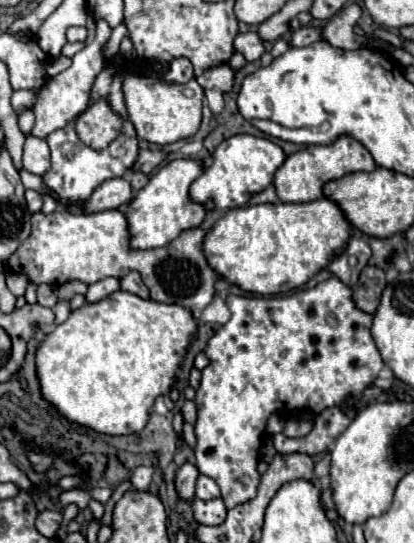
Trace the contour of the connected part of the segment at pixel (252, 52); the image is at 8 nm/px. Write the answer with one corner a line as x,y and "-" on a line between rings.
247,32
247,34
239,34
235,38
235,50
243,52
247,62
255,62
265,52
265,46
257,32

